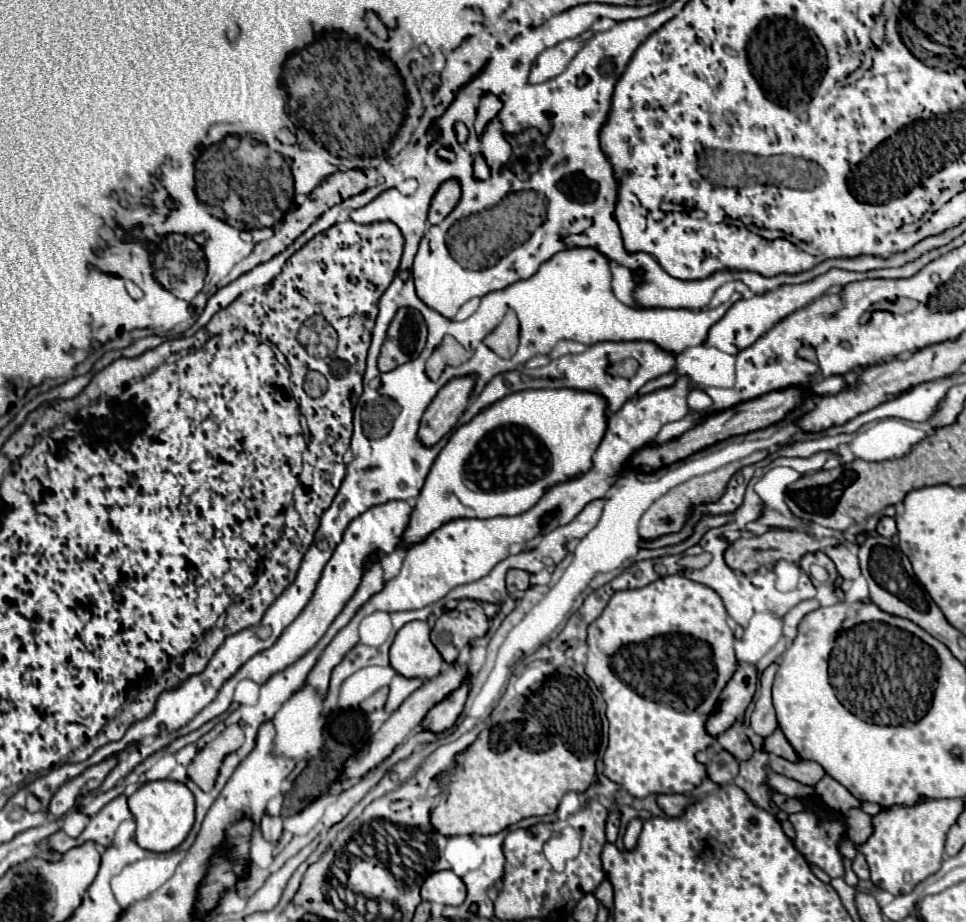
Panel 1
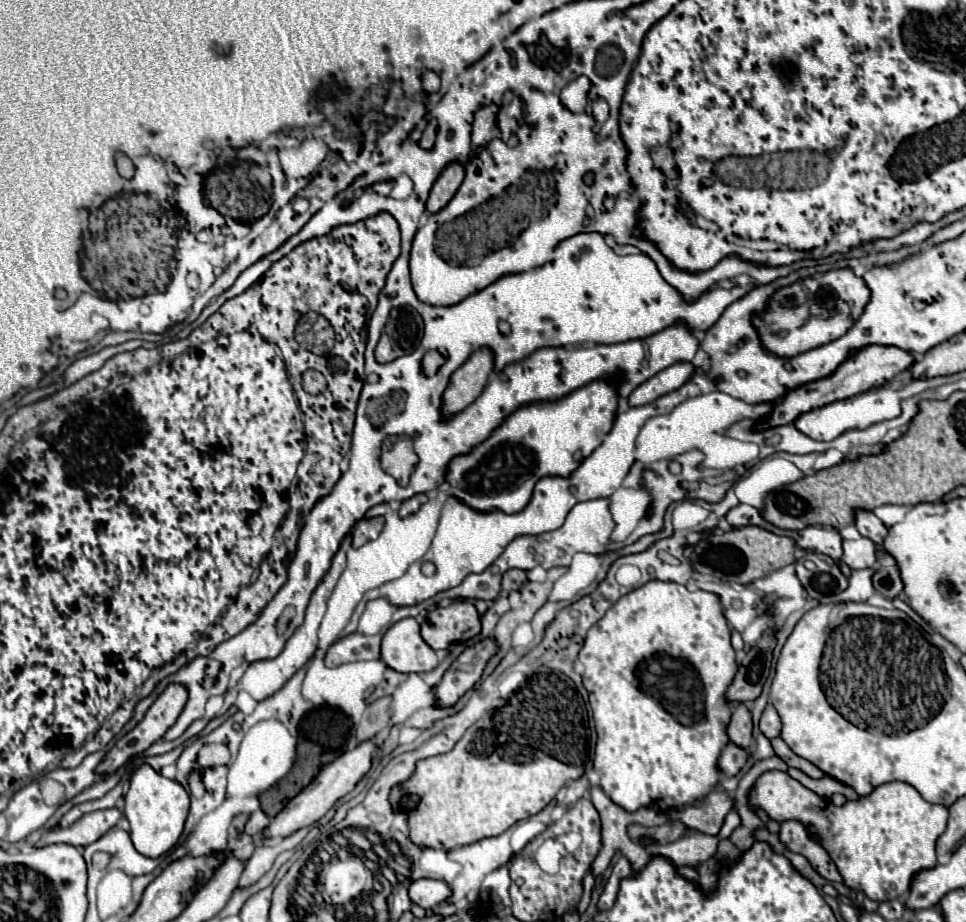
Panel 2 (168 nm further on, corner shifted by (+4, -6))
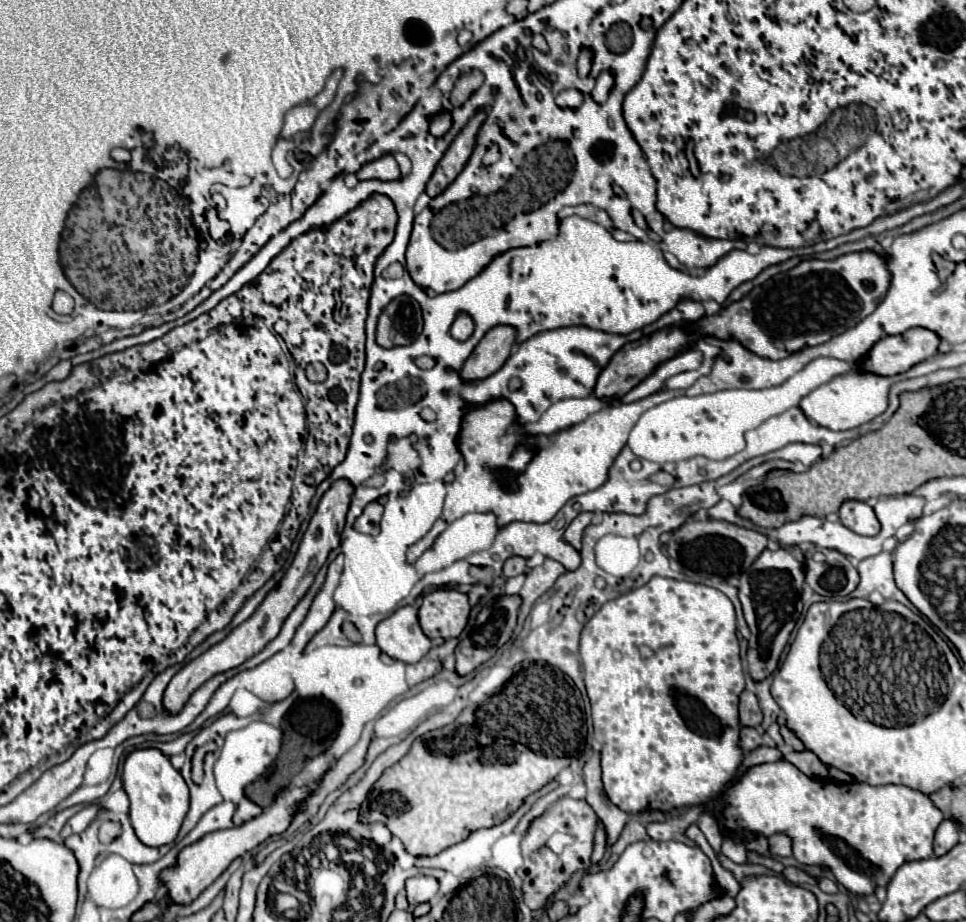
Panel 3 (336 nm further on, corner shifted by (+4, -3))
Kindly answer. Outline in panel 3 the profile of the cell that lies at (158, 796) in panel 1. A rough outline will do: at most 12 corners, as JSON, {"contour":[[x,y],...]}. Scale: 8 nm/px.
{"contour":[[156,748],[134,750],[122,782],[130,822],[152,848],[172,844],[188,786]]}

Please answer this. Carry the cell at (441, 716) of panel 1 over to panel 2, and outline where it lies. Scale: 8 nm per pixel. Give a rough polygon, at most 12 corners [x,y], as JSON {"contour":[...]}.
{"contour":[[494,637],[466,647],[436,687],[440,707],[454,705],[498,653]]}

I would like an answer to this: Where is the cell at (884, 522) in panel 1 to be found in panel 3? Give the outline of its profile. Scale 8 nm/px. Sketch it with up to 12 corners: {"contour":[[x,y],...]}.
{"contour":[[860,500],[842,504],[840,522],[860,536],[876,536],[880,522]]}

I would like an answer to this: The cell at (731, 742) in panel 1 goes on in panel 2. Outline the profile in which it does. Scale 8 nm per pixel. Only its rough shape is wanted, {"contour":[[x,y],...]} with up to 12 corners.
{"contour":[[738,703],[728,725],[728,737],[738,747],[752,739],[752,713]]}

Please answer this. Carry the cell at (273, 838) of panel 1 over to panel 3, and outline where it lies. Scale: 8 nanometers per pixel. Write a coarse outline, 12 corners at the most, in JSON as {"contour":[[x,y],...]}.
{"contour":[[244,798],[234,814],[234,826],[260,816],[262,808]]}

